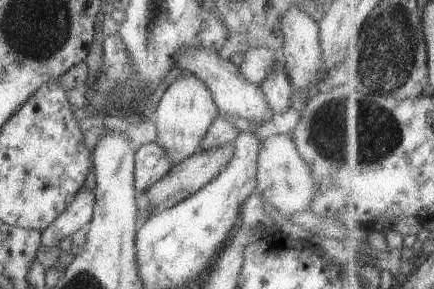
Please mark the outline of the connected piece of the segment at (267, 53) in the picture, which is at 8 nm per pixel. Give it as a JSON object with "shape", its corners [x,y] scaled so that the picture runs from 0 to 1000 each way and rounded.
{"shape":[[[604,163],[578,166],[560,187],[546,253],[555,253],[565,280],[597,294],[641,215],[652,221],[643,180]]]}

